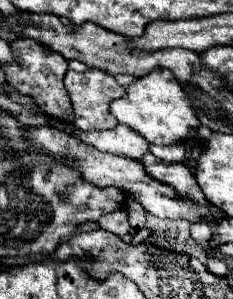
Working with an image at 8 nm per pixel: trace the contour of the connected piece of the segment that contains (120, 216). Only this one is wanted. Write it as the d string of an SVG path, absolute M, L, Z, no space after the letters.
M118 209L110 215L104 215L100 217L98 225L104 229L104 231L110 231L110 233L116 233L118 237L124 237L128 231L130 231L130 223L128 223L128 213Z

